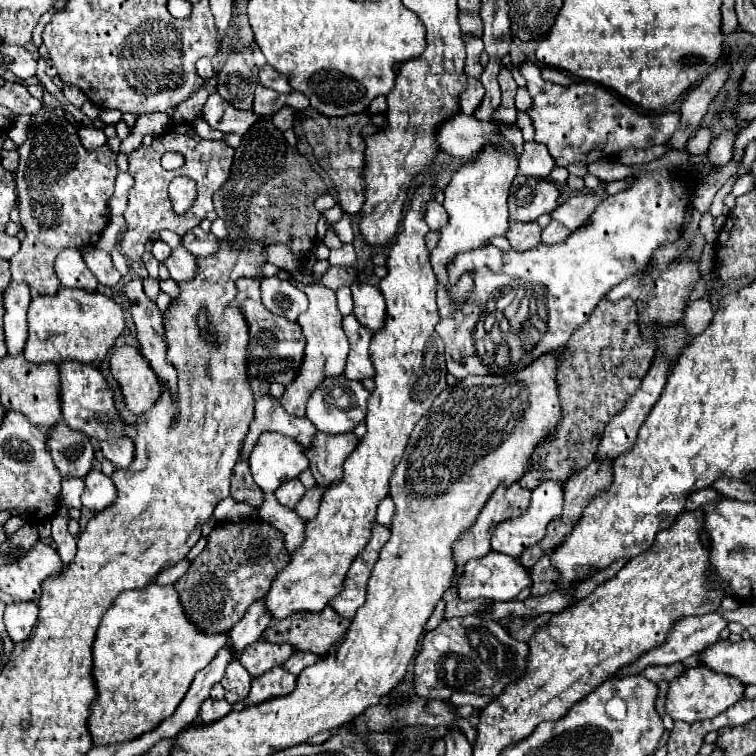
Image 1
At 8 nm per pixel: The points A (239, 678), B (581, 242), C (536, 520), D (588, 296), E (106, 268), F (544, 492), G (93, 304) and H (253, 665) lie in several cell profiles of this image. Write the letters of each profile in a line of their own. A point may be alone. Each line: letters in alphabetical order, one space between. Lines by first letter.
A
B D
C F
E
G
H

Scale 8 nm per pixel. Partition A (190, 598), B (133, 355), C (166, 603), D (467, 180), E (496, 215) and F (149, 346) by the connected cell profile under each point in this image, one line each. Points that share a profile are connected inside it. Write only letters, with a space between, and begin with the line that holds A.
A
B
C
D E
F

